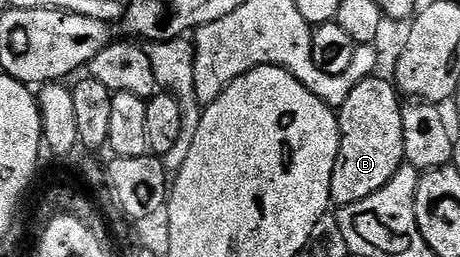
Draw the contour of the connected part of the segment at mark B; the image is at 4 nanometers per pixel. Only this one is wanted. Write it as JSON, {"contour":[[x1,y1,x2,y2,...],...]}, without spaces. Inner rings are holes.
{"contour":[[379,78,361,81,361,85,349,93,349,101,337,109,339,152,331,178,331,202,336,208,365,201,365,197,389,185,393,173,397,173,397,169,405,162,401,96,390,78]]}

